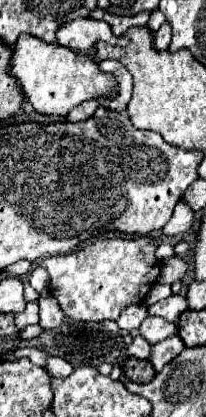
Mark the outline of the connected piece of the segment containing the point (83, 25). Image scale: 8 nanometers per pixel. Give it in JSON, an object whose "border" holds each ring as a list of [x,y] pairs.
{"border":[[[92,18],[72,20],[72,22],[58,26],[58,30],[56,30],[56,44],[74,48],[80,52],[90,50],[98,40],[104,40],[112,46],[126,46],[126,38],[114,36],[110,30],[110,24],[92,20]]]}

